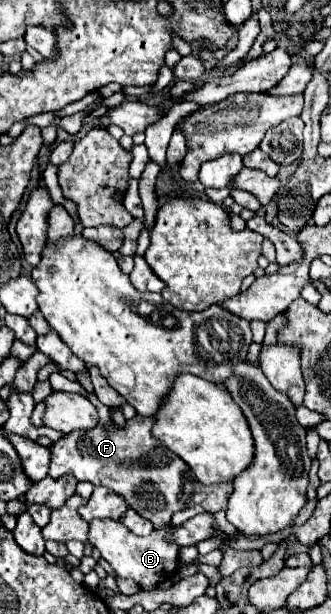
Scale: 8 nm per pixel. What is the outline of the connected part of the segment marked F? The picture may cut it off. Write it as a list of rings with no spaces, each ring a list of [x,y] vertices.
[[[98,400],[98,426],[86,432],[70,432],[58,444],[52,444],[50,476],[60,478],[72,472],[78,480],[92,482],[94,486],[106,486],[112,492],[124,496],[130,508],[148,518],[154,528],[160,528],[162,516],[184,510],[186,504],[228,504],[232,484],[204,486],[196,480],[190,466],[174,456],[158,438],[152,436],[152,418],[134,416],[120,428],[110,420],[108,408]]]

